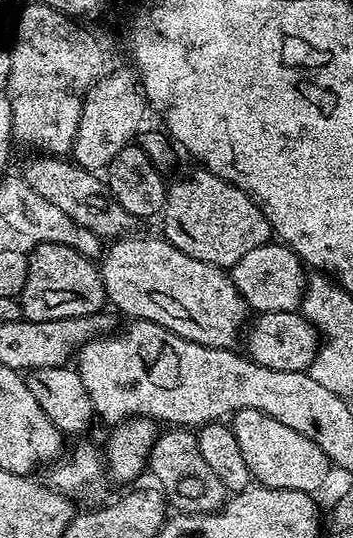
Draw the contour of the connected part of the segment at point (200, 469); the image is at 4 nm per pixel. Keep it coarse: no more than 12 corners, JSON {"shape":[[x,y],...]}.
{"shape":[[183,426],[156,435],[149,472],[168,505],[219,511],[229,493]]}

